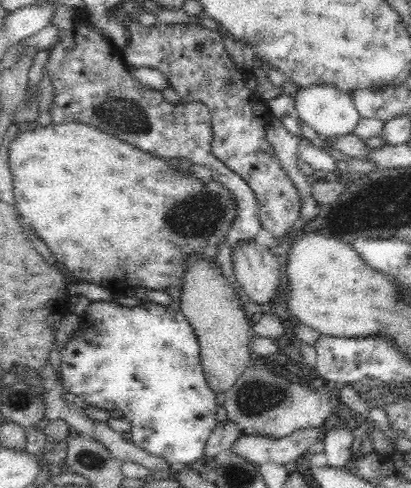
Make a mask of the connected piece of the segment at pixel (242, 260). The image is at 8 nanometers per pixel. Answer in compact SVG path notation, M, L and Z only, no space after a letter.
M255 241L231 247L234 276L250 302L264 304L280 293L282 275L278 259Z

